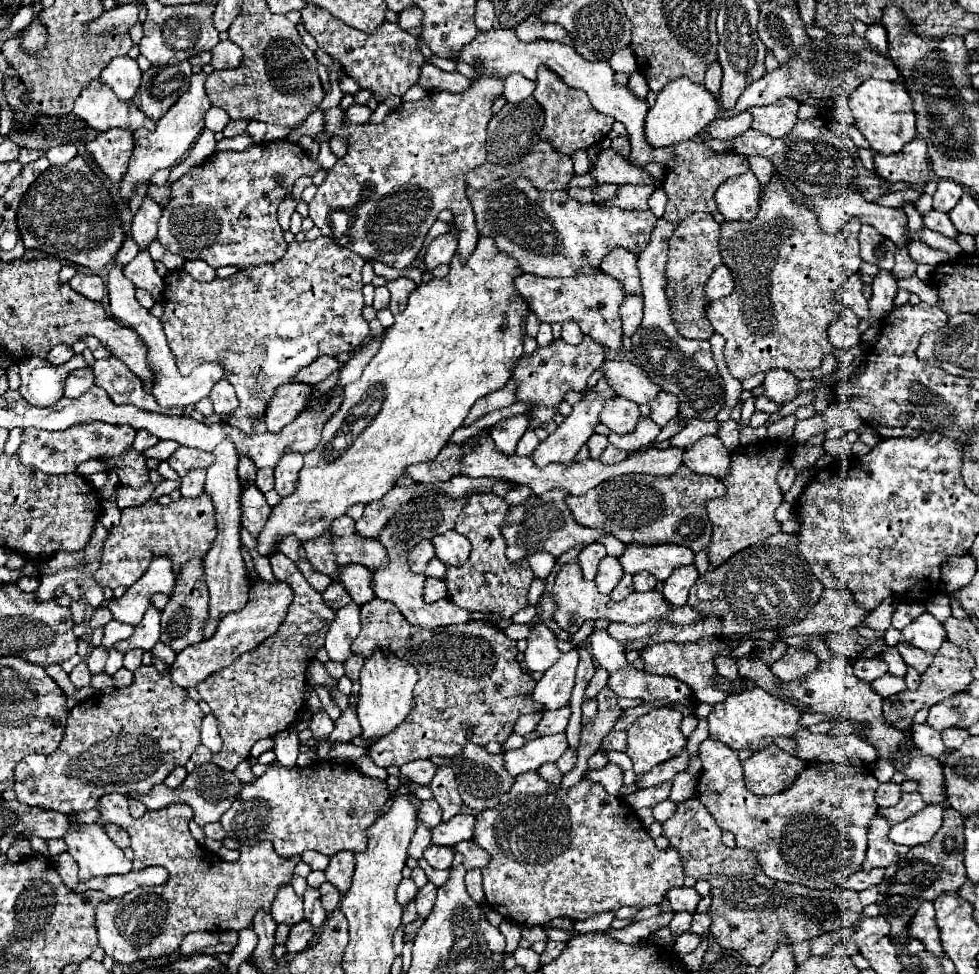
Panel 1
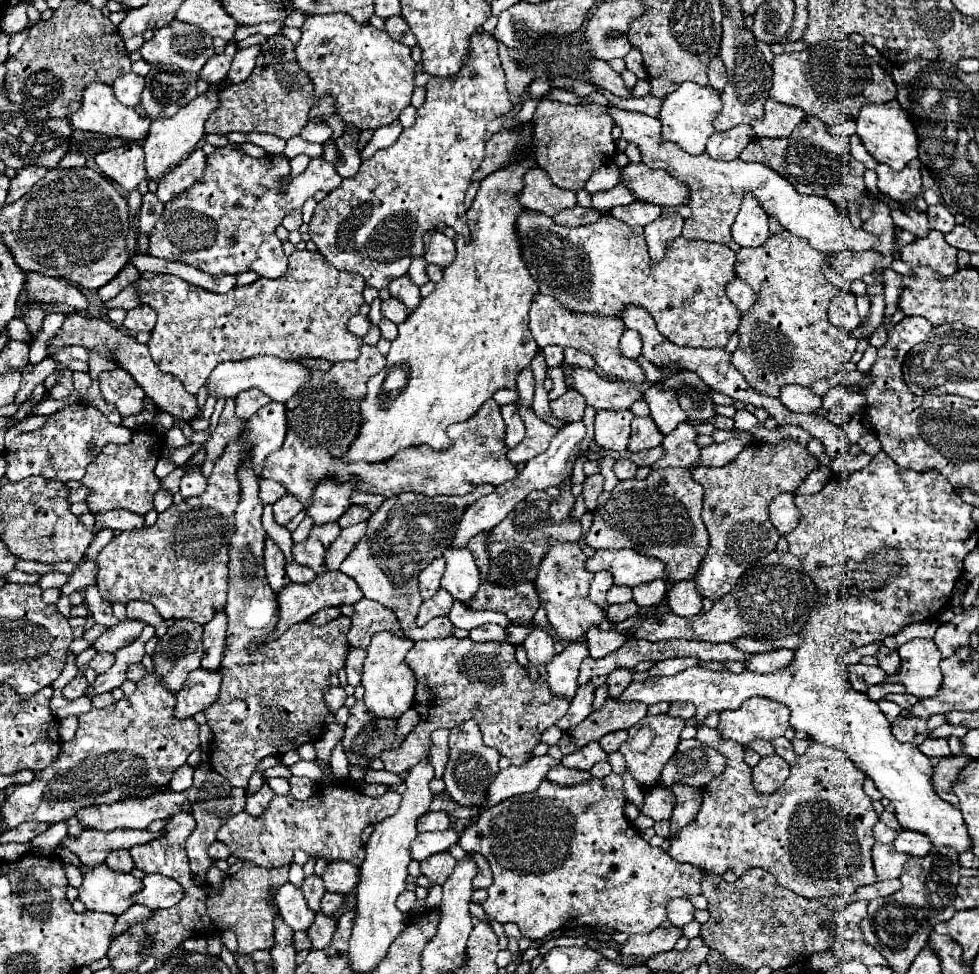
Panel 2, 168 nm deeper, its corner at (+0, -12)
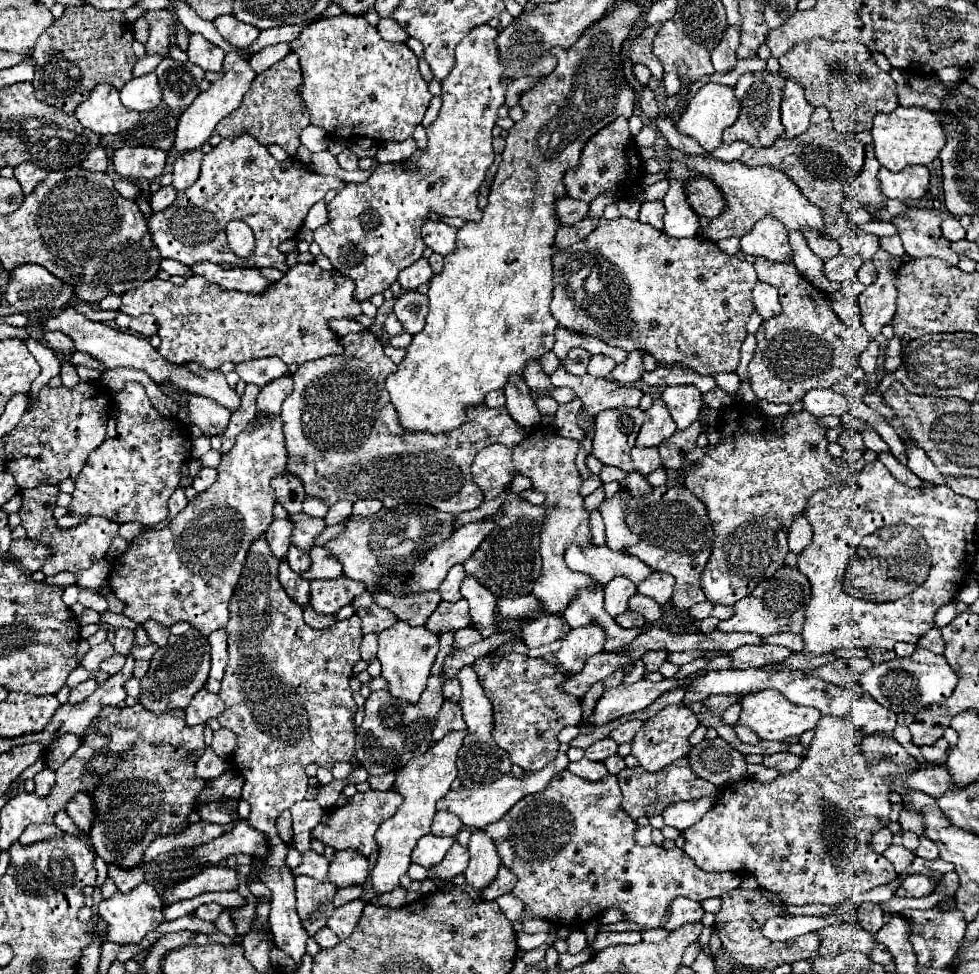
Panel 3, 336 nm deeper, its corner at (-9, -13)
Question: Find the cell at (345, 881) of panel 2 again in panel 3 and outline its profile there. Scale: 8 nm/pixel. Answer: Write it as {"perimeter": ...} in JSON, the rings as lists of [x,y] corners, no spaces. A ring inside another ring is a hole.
{"perimeter":[[[336,850],[328,868],[328,880],[340,888],[364,884],[368,880],[368,860],[354,850]]]}

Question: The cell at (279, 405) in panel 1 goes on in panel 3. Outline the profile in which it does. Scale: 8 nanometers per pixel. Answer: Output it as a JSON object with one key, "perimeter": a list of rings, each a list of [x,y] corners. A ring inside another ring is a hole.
{"perimeter":[[[272,416],[268,422],[256,426],[250,434],[244,430],[230,452],[222,454],[218,466],[218,480],[204,492],[196,494],[188,506],[160,530],[148,530],[134,538],[130,550],[112,562],[112,572],[108,584],[114,594],[124,604],[124,616],[144,624],[146,620],[156,620],[164,626],[174,626],[176,622],[188,622],[204,636],[220,630],[228,624],[228,602],[238,584],[246,554],[256,538],[260,538],[274,520],[272,508],[276,504],[270,480],[286,468],[286,446],[282,432],[282,418]]]}

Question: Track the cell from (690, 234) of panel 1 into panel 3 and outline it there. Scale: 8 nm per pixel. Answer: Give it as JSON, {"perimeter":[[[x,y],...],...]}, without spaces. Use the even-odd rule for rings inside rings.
{"perimeter":[[[620,216],[616,220],[600,218],[598,228],[566,252],[554,248],[552,264],[554,300],[550,310],[560,326],[596,336],[608,346],[620,346],[626,352],[642,350],[660,364],[682,362],[698,374],[736,372],[746,322],[754,312],[752,286],[758,282],[750,262],[724,254],[704,238],[668,238],[668,234],[648,224]]]}

